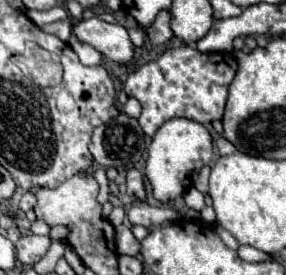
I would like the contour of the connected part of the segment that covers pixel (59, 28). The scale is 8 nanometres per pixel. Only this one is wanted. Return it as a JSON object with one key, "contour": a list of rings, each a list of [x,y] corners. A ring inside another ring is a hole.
{"contour":[[[53,22],[53,24],[47,24],[41,28],[43,32],[49,32],[49,34],[55,34],[59,36],[63,42],[69,40],[69,34],[71,34],[71,24],[69,22]]]}

